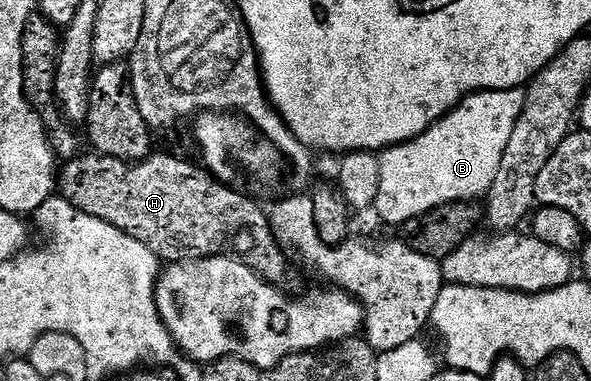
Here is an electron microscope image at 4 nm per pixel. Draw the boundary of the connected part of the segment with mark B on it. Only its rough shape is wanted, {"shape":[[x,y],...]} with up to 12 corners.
{"shape":[[521,88],[471,94],[380,151],[375,213],[401,228],[488,195]]}

